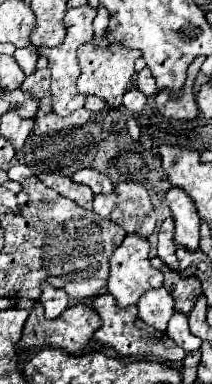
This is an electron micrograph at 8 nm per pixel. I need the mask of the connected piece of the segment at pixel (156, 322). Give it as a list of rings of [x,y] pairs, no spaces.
[[[164,287],[146,291],[138,301],[138,311],[144,323],[150,323],[158,331],[166,331],[166,325],[174,315],[174,299]]]

